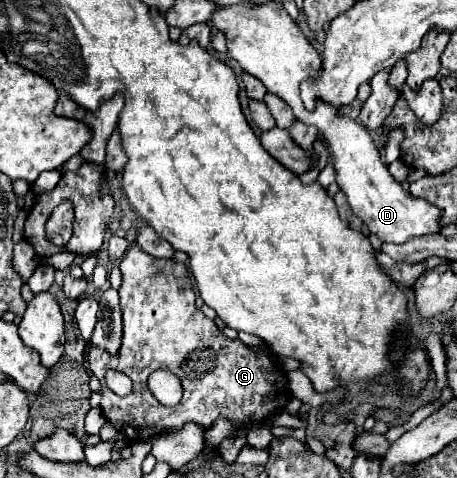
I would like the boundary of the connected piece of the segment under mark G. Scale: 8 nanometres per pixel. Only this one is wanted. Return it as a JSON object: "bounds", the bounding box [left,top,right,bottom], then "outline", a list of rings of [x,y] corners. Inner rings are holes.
{"bounds":[89,244,291,442],"outline":[[[133,244],[121,260],[121,274],[123,284],[119,288],[119,298],[123,308],[123,348],[119,350],[119,358],[111,358],[101,348],[89,344],[89,368],[99,378],[105,392],[109,390],[105,384],[107,370],[119,370],[133,380],[133,392],[127,396],[127,400],[119,398],[119,408],[101,408],[105,418],[115,426],[117,432],[137,442],[143,438],[151,438],[167,428],[181,428],[185,422],[197,422],[203,428],[209,428],[217,416],[225,416],[235,424],[235,428],[243,428],[249,426],[251,422],[263,422],[271,414],[275,414],[275,410],[285,408],[287,400],[291,398],[285,372],[283,374],[279,372],[279,366],[277,362],[273,364],[271,356],[267,354],[259,356],[241,340],[229,340],[215,326],[215,322],[209,320],[195,306],[197,292],[193,290],[193,280],[185,264],[165,258],[153,258],[147,252],[143,252],[137,244]],[[155,370],[171,370],[181,378],[183,400],[177,406],[173,408],[163,406],[147,388],[147,378]]]}

